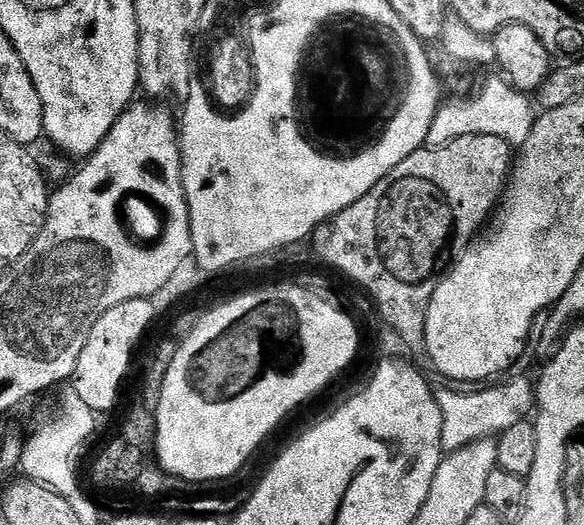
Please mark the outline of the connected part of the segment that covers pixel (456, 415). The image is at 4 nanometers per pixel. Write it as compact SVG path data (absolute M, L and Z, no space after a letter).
M516 376L505 384L495 384L481 387L484 388L481 392L455 392L452 388L436 392L436 401L442 410L442 442L445 453L456 452L475 440L499 437L500 433L510 430L514 422L522 422L533 411L536 394L531 379L528 381L524 376Z

